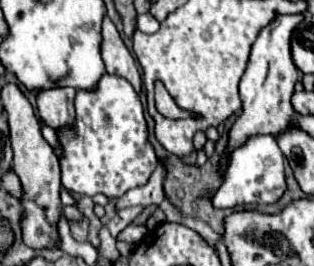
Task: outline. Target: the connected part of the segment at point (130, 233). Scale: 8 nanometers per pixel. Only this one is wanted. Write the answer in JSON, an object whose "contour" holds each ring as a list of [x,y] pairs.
{"contour":[[[131,224],[131,226],[127,226],[117,238],[133,244],[133,242],[139,242],[143,236],[145,236],[145,228],[143,228],[143,226],[135,226],[135,224]]]}

